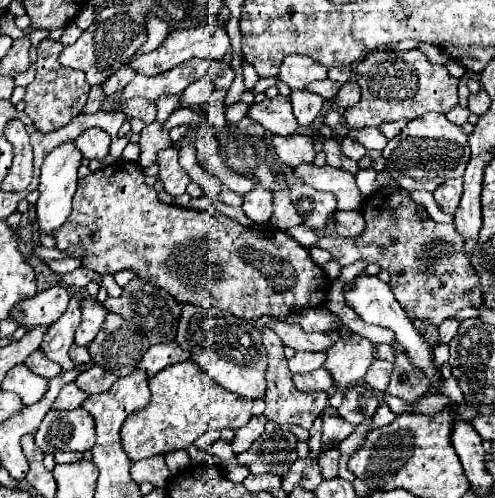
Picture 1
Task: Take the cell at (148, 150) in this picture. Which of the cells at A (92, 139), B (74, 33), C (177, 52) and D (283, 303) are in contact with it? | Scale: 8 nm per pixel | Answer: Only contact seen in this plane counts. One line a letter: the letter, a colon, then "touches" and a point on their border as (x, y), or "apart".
A: apart
B: apart
C: apart
D: touches (140, 166)

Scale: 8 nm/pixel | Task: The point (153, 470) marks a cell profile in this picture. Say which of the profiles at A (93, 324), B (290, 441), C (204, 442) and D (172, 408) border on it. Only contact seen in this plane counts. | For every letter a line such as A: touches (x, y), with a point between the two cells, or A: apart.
A: apart
B: apart
C: apart
D: touches (147, 457)

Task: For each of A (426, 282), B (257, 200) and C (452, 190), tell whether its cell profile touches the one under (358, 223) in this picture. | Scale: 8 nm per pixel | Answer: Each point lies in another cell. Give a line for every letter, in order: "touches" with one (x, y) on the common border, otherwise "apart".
A: touches (361, 232)
B: apart
C: apart

